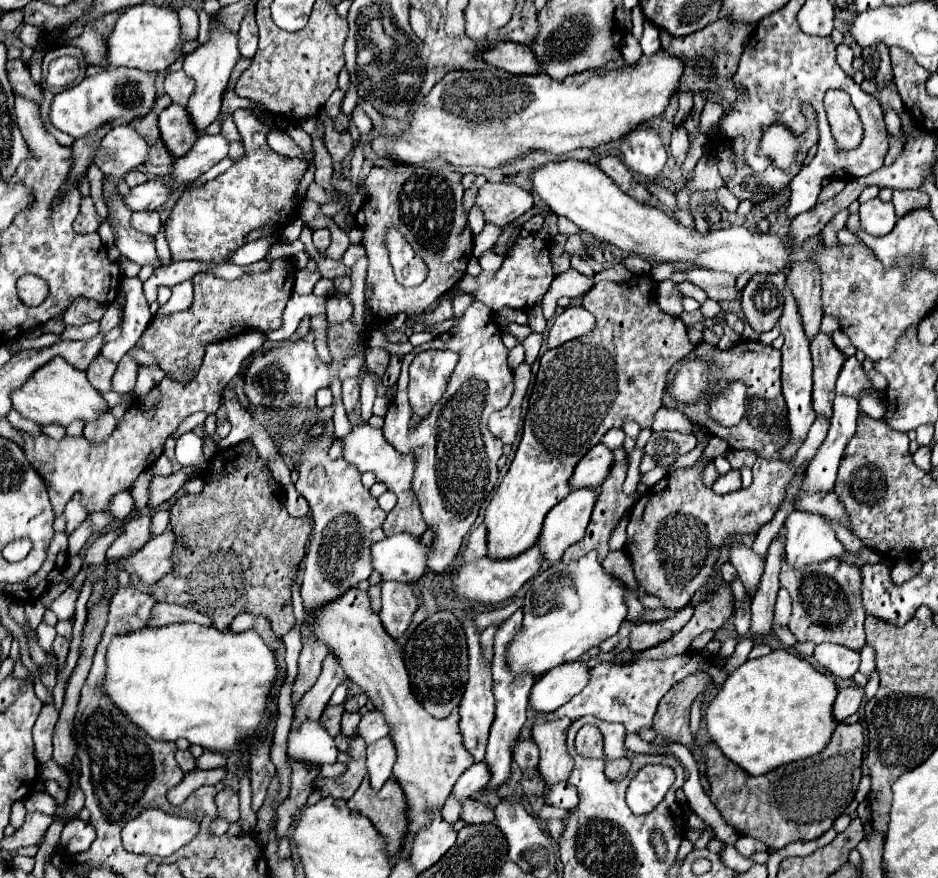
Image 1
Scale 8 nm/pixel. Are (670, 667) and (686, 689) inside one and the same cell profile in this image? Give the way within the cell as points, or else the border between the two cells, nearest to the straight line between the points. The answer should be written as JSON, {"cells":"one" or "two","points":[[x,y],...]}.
{"cells":"two","points":[[652,728],[654,715],[657,713],[658,705],[661,703],[663,696],[677,682],[700,671]]}

